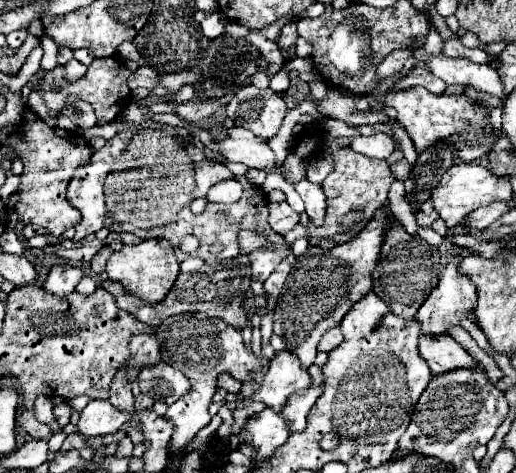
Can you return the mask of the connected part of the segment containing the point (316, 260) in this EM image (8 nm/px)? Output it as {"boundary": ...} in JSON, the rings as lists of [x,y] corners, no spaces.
{"boundary":[[[382,205],[374,213],[374,217],[368,221],[368,225],[352,241],[336,245],[332,249],[308,247],[308,251],[304,255],[296,257],[294,269],[290,271],[290,275],[282,287],[278,305],[274,309],[274,333],[286,341],[286,349],[292,351],[294,355],[298,355],[298,359],[302,361],[302,365],[306,369],[314,363],[316,347],[318,347],[318,341],[324,335],[324,331],[338,325],[342,321],[342,317],[348,313],[348,309],[372,289],[372,271],[378,261],[378,253],[382,249],[382,213],[390,213],[390,207]]]}

